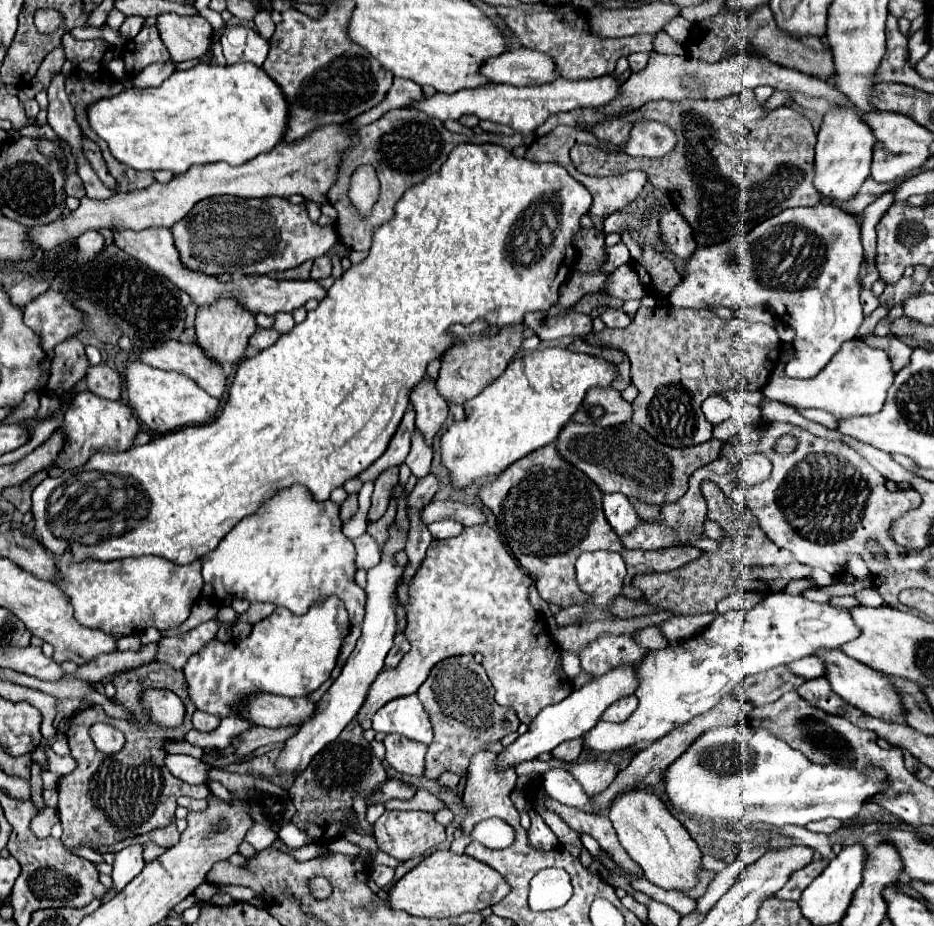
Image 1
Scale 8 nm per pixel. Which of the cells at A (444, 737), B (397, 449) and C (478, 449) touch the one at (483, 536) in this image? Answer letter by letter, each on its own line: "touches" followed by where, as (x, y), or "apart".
A: touches (494, 694)
B: apart
C: apart

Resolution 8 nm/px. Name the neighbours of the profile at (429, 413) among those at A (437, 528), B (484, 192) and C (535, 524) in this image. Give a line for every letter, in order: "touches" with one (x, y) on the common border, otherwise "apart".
A: apart
B: touches (411, 388)
C: apart

